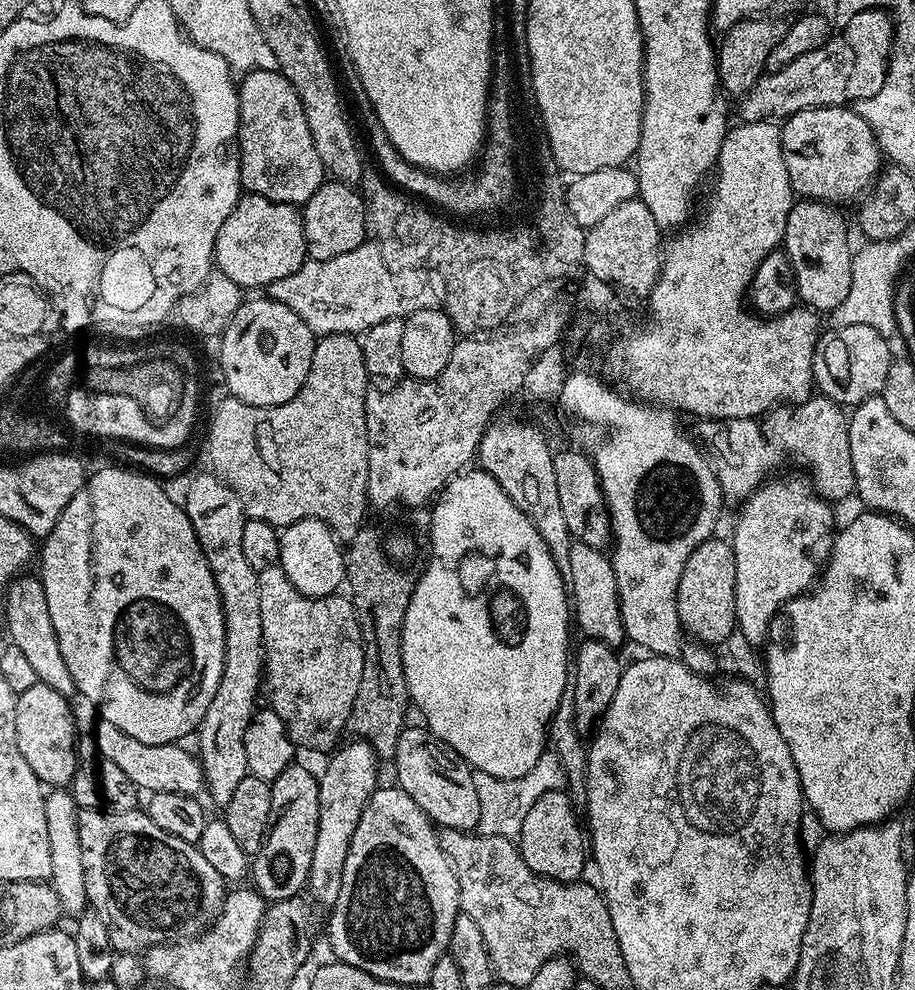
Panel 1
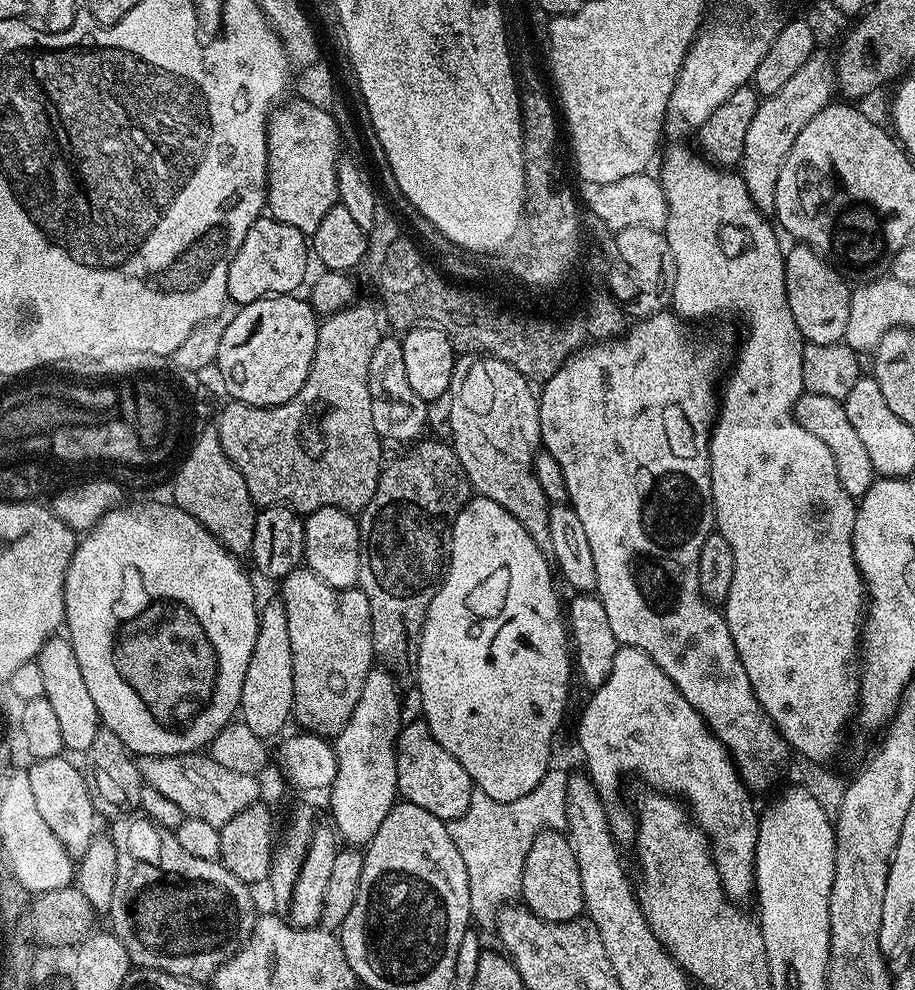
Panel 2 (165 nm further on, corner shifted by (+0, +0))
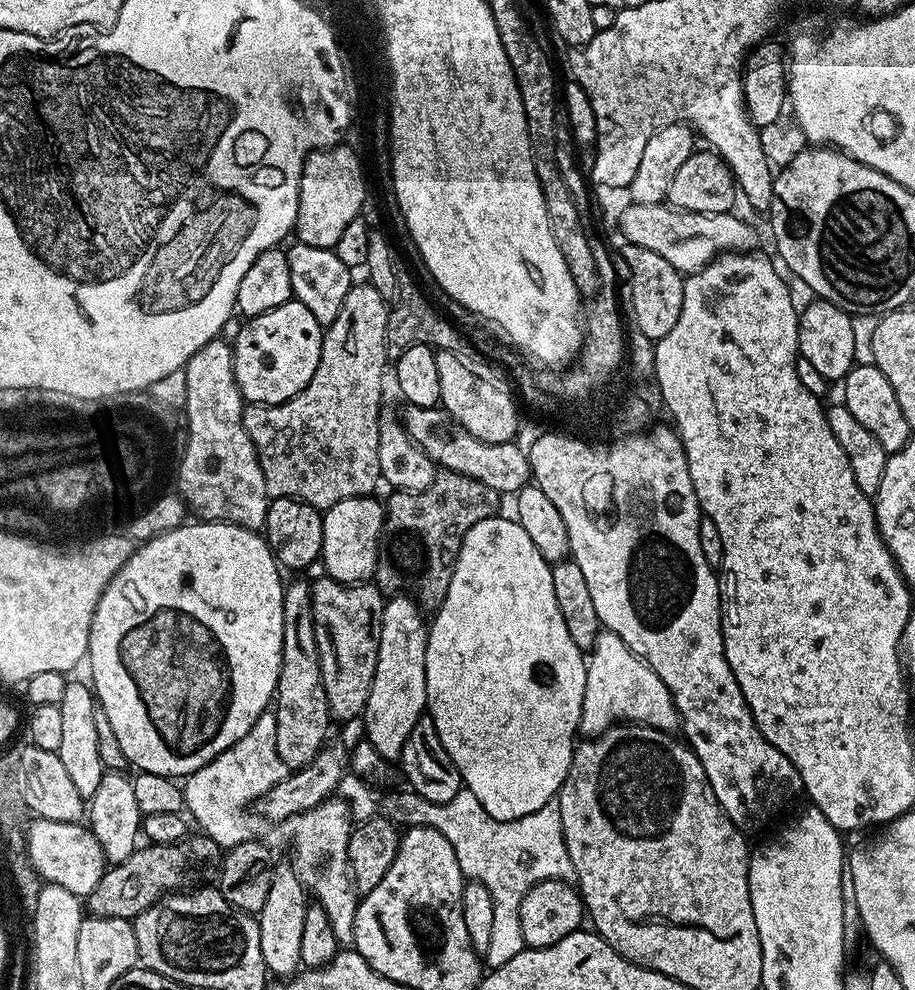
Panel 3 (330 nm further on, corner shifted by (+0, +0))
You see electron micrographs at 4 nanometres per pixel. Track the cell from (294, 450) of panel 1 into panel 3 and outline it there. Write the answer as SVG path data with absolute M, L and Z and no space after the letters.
M367 282L353 283L352 289L346 294L346 302L342 302L342 310L338 310L338 318L334 318L332 324L324 328L324 341L322 342L322 354L318 358L318 370L314 370L314 378L294 398L290 398L281 404L248 404L244 410L244 428L252 444L256 447L256 457L262 466L262 478L266 478L266 490L269 497L294 498L306 502L310 506L321 510L334 506L334 502L342 502L346 498L358 498L359 496L371 496L377 490L376 483L381 483L382 477L378 462L378 434L379 416L382 411L380 405L380 391L384 388L384 367L389 367L390 361L386 354L386 334L388 333L389 301L374 286Z

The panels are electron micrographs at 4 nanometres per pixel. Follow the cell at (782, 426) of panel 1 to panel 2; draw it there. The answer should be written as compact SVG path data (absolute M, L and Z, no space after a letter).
M805 392L796 403L796 421L810 434L818 434L826 446L830 446L830 454L834 454L834 466L838 466L838 478L846 490L854 498L865 496L872 483L878 479L874 470L874 462L870 462L870 453L866 451L866 445L858 439L858 430L854 430L850 418L846 418L846 410L843 403L834 398L826 398L826 394L814 394Z

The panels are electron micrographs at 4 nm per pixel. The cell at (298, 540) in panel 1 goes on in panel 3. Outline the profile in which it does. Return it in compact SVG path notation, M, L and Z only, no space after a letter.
M375 495L346 498L323 509L320 560L324 564L323 571L331 580L343 584L363 584L375 577L376 563L382 551L385 510L385 505L381 501L379 504L376 499Z

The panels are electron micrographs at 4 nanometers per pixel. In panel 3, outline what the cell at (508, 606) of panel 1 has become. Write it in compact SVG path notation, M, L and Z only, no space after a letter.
M504 514L490 518L482 518L466 530L464 539L460 541L460 553L454 566L454 574L450 578L450 590L446 590L446 598L442 606L436 609L434 619L428 630L426 646L426 714L434 722L434 730L454 766L458 770L463 787L478 802L482 802L482 810L490 812L494 818L502 822L510 822L514 818L526 818L526 814L534 814L534 810L542 810L542 806L553 803L557 799L560 787L564 785L566 774L570 770L573 751L578 743L580 719L582 718L582 698L586 694L586 670L588 661L585 653L574 646L574 638L570 638L570 630L566 630L566 622L562 622L562 610L558 610L558 598L554 598L554 578L552 565L534 546L534 541L526 530L514 518L508 520Z

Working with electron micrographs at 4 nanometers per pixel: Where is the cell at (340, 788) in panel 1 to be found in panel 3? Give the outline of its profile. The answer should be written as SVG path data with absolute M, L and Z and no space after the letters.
M396 594L385 603L382 610L382 638L378 642L378 666L374 670L374 682L370 686L370 698L366 698L366 706L362 713L362 721L364 720L364 732L366 740L373 744L374 750L378 752L386 761L399 761L402 750L406 746L406 738L410 734L410 730L414 730L414 726L418 722L420 716L425 715L428 703L426 702L426 646L428 645L429 621L426 619L425 613L419 604L408 594Z

